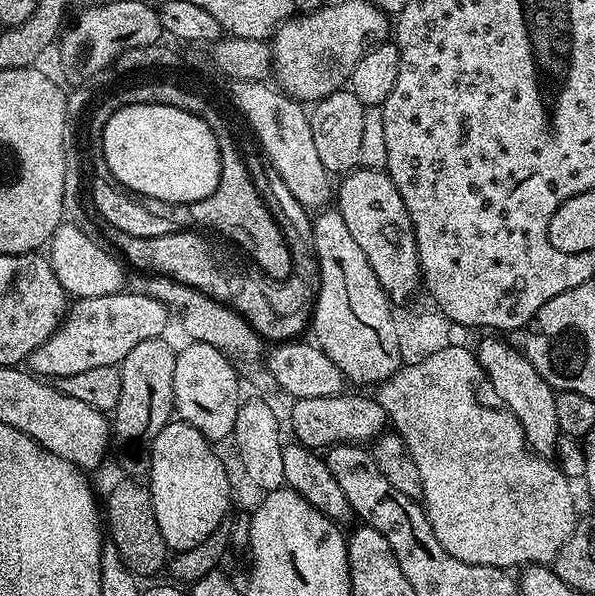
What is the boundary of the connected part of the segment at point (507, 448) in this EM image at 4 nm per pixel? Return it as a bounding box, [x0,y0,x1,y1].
[377,346,577,568]

